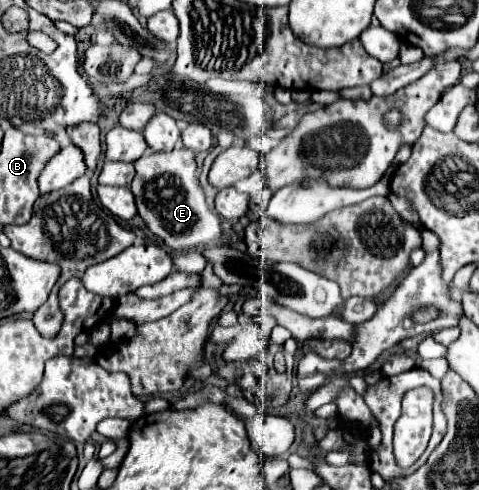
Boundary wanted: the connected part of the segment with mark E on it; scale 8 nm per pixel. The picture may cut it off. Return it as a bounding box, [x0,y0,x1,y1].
[131,149,223,251]

